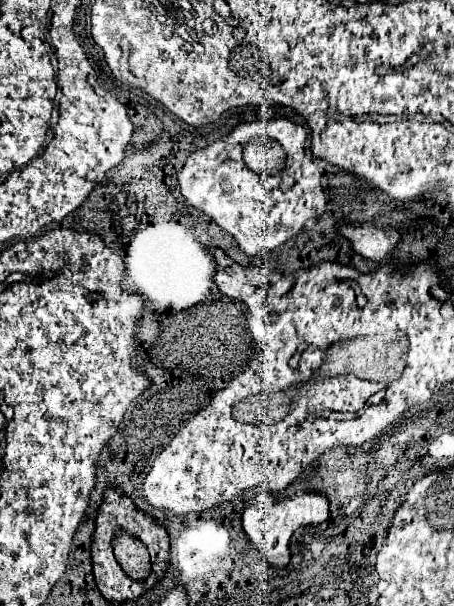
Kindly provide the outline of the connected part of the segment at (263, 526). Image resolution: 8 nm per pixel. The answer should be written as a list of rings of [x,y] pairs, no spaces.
[[[298,491],[296,495],[286,497],[286,499],[274,499],[266,493],[258,493],[242,515],[242,527],[252,547],[268,559],[270,567],[282,569],[290,565],[290,559],[292,559],[290,537],[294,535],[294,531],[304,529],[304,527],[318,527],[326,519],[328,519],[328,501],[326,497],[318,493]]]

